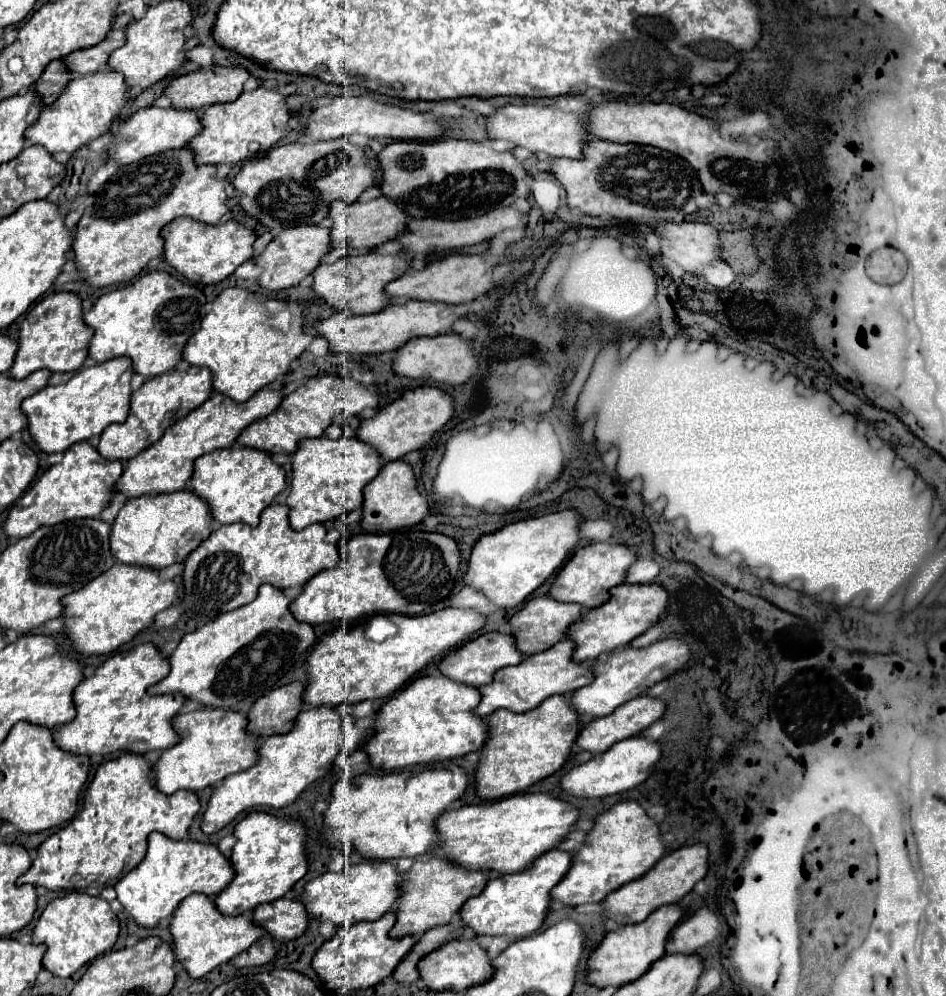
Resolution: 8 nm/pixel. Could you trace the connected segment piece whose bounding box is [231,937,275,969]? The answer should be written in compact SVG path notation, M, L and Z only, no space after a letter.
M261 937L259 941L255 941L249 949L245 949L243 953L239 953L231 965L241 969L241 967L257 967L257 965L265 965L275 957L275 947L273 941L267 941L267 937Z

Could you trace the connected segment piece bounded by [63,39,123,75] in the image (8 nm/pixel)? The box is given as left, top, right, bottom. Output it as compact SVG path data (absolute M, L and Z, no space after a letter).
M113 39L113 41L101 41L93 47L87 47L83 51L75 51L69 53L63 61L65 61L65 69L69 73L77 73L77 75L87 75L87 73L97 73L103 71L107 67L107 57L119 47L123 45L121 39Z

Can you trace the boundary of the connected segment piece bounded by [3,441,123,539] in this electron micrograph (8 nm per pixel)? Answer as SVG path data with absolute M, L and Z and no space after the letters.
M87 441L71 445L63 459L51 465L11 507L3 531L9 539L21 539L45 525L57 525L59 521L99 517L113 497L113 485L121 477L123 465L119 461L103 459L95 447Z

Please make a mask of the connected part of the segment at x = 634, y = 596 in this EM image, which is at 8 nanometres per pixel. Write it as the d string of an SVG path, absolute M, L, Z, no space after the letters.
M621 583L611 589L609 601L599 607L585 611L579 621L571 623L567 629L567 639L575 643L573 661L587 663L595 661L601 653L611 653L615 649L627 647L635 637L645 633L651 625L659 621L659 615L667 607L667 593L663 587L649 583L649 585L627 585Z

